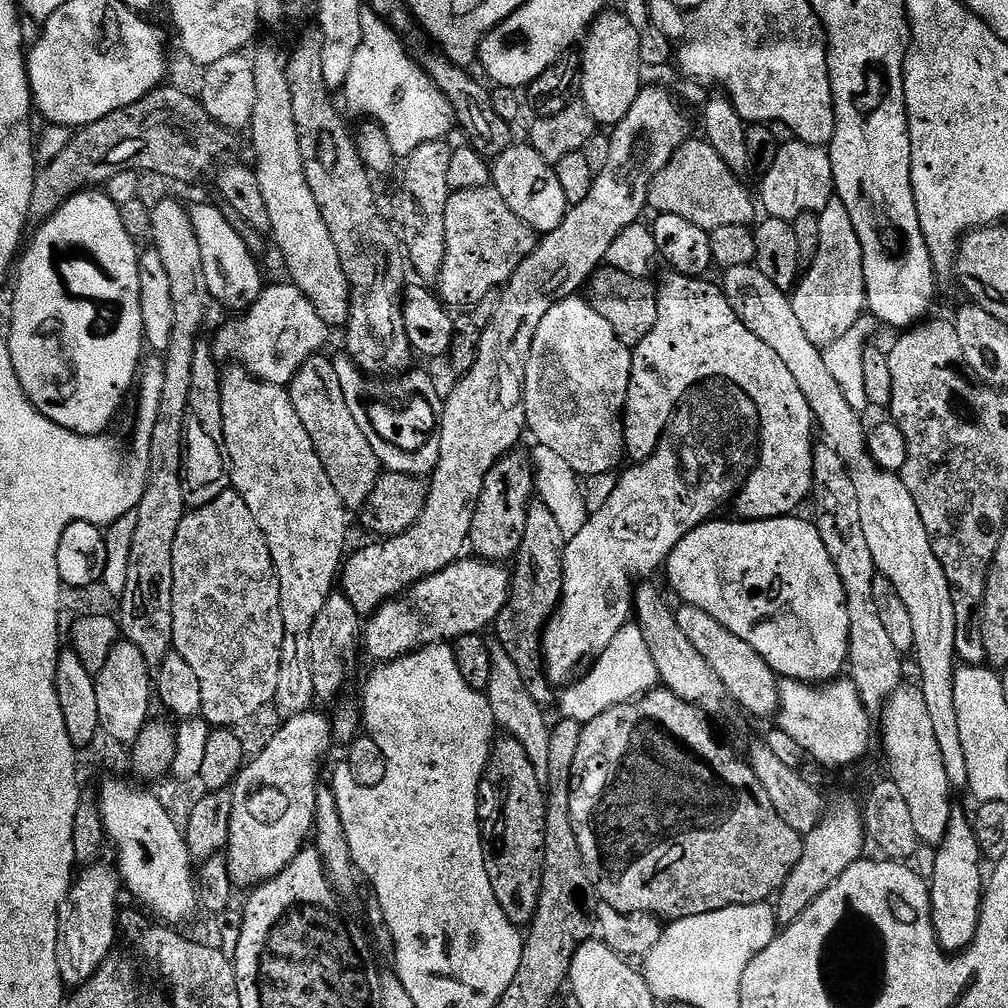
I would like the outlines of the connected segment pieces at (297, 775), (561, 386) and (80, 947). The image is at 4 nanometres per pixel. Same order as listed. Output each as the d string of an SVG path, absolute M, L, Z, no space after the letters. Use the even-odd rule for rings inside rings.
M309 710L298 716L291 716L283 721L284 724L272 737L268 740L268 745L257 754L256 757L249 759L244 767L240 769L239 776L236 777L236 783L232 785L230 791L232 793L232 813L230 814L230 834L228 835L228 847L226 855L228 858L228 869L230 870L230 878L233 885L237 889L251 890L257 884L265 884L267 880L273 880L282 870L286 870L286 866L290 866L294 862L294 858L301 852L302 849L309 843L310 837L314 832L316 823L316 789L321 787L320 780L320 755L327 750L328 747L333 747L334 737L332 735L331 719L317 710Z
M579 295L569 296L550 306L546 318L542 318L538 330L534 330L524 379L526 428L536 435L536 444L550 446L550 450L557 452L581 478L604 476L611 468L621 467L620 456L622 460L625 455L624 407L630 390L632 354L633 349L627 348L618 334L614 334L614 326L610 326L610 322L606 322L606 318Z
M97 862L85 867L75 877L68 896L60 904L58 930L60 931L60 979L68 986L86 983L113 955L112 947L118 941L118 913L121 911L122 881L111 863Z

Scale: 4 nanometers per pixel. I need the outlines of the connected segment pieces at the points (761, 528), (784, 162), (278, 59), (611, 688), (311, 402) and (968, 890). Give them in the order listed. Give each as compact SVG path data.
M799 515L775 516L772 520L720 520L713 518L706 524L700 524L668 556L666 573L668 580L672 583L672 588L681 596L684 604L694 606L698 610L706 610L710 618L722 622L730 634L742 638L742 642L747 642L749 646L754 646L758 654L776 673L777 677L784 680L799 680L801 684L813 686L823 685L831 682L841 675L840 671L845 671L848 662L848 639L850 638L850 614L846 610L846 594L842 586L842 578L838 578L838 570L826 550L826 542L822 542L822 534L818 534L815 523L811 519L799 520Z
M798 139L781 143L778 158L774 158L774 166L763 173L762 180L764 185L760 188L760 196L758 192L759 203L768 216L779 220L791 222L807 212L819 214L834 198L832 167L827 151L813 144L804 144Z
M260 48L256 56L251 57L254 70L254 114L250 125L252 132L252 148L256 151L254 167L258 186L262 190L262 198L266 202L266 210L270 210L270 239L280 247L280 256L288 267L291 283L296 285L314 306L318 318L328 324L329 329L343 329L348 322L350 302L348 301L348 279L342 270L342 262L338 258L338 250L334 250L334 238L330 238L330 230L322 219L322 210L318 210L318 202L314 202L314 193L306 182L306 170L302 166L302 154L298 142L298 128L294 122L294 108L290 99L290 82L286 82L286 60L272 48Z
M635 622L624 624L622 630L614 634L610 646L606 646L606 650L591 661L590 667L592 669L577 684L569 683L563 689L565 692L558 696L563 715L582 725L598 718L598 714L606 714L606 710L614 706L631 704L660 684L658 666L654 666L654 658L650 658L650 650L646 647L646 638L642 638L642 630Z
M324 354L314 355L300 367L292 383L287 385L288 397L294 402L294 410L298 410L298 418L302 418L302 426L306 426L306 434L310 434L310 442L314 442L314 450L326 474L330 474L330 483L334 486L334 490L338 490L338 498L342 498L344 507L349 510L363 509L374 490L377 478L382 474L382 465L374 454L370 442L366 442L362 430L358 430L358 422L354 422L354 416L350 414L332 360L326 357Z
M960 810L953 811L944 840L936 848L934 876L930 881L932 921L940 949L949 954L966 951L974 942L980 925L980 907L984 901L986 876L980 873L982 857L971 819Z

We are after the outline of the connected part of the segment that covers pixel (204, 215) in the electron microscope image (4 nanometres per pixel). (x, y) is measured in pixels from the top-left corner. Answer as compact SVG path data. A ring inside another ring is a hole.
M210 204L191 205L194 234L198 234L198 246L202 250L202 274L206 274L209 297L215 303L217 300L222 307L233 308L233 313L240 314L251 308L260 297L266 287L266 280L260 277L260 268L252 257L255 255L253 249L248 247L245 235L240 234L241 229L233 223L229 213L223 207L220 208Z

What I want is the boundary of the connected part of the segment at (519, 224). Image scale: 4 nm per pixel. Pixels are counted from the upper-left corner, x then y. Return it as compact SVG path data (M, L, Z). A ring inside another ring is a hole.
M496 188L452 192L446 202L446 258L438 281L440 299L452 310L479 304L486 294L503 289L537 243L538 233L514 214Z

